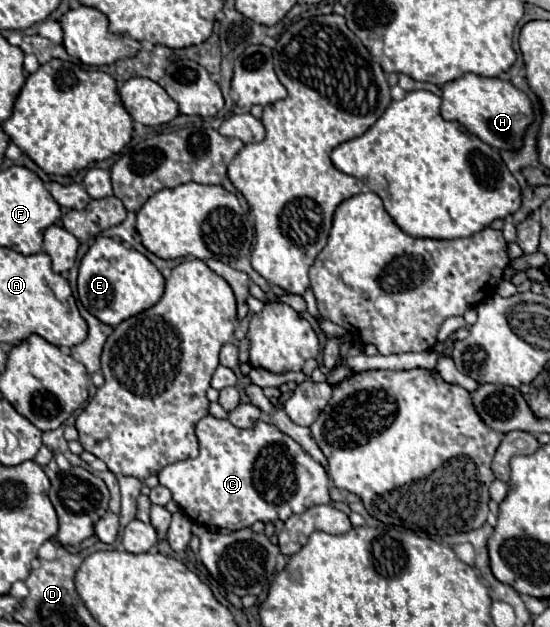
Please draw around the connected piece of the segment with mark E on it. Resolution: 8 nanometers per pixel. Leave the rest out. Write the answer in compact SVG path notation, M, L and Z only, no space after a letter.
M98 237L80 263L78 297L94 317L110 327L156 305L164 293L164 285L162 273L142 253L110 237Z

